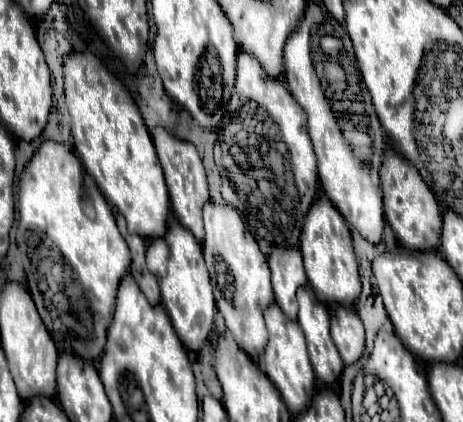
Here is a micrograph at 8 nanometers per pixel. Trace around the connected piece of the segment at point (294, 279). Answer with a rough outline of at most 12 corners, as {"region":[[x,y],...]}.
{"region":[[298,249],[268,257],[274,303],[294,321],[296,291],[308,285]]}

